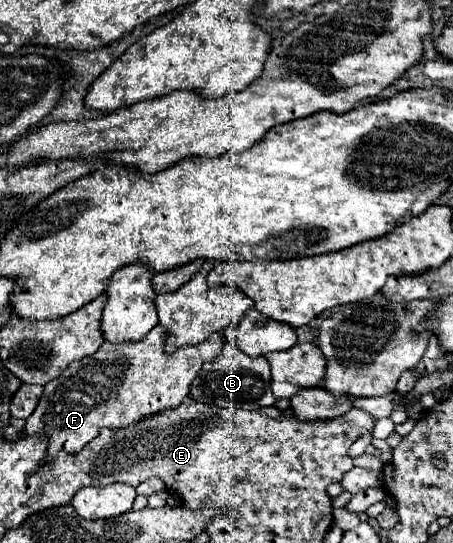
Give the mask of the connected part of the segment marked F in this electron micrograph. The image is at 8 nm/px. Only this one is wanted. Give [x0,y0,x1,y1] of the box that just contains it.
[23,325,227,461]

